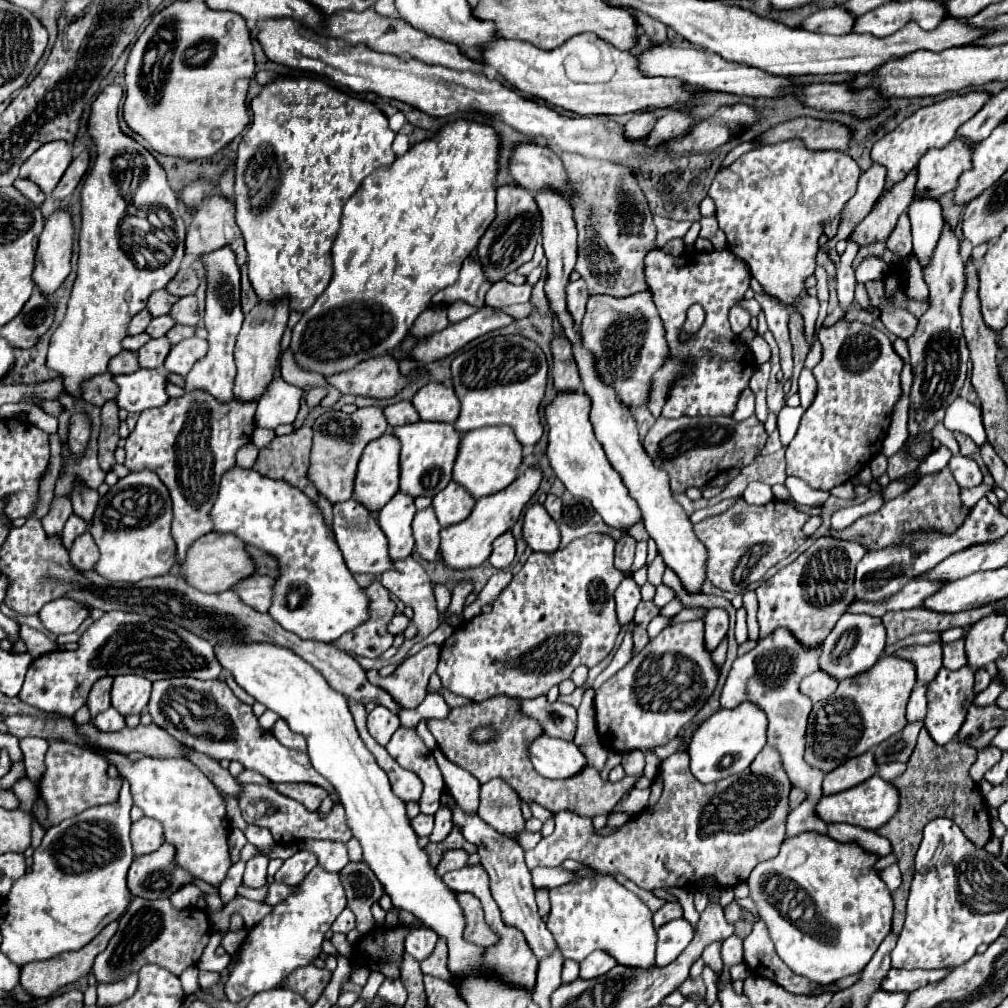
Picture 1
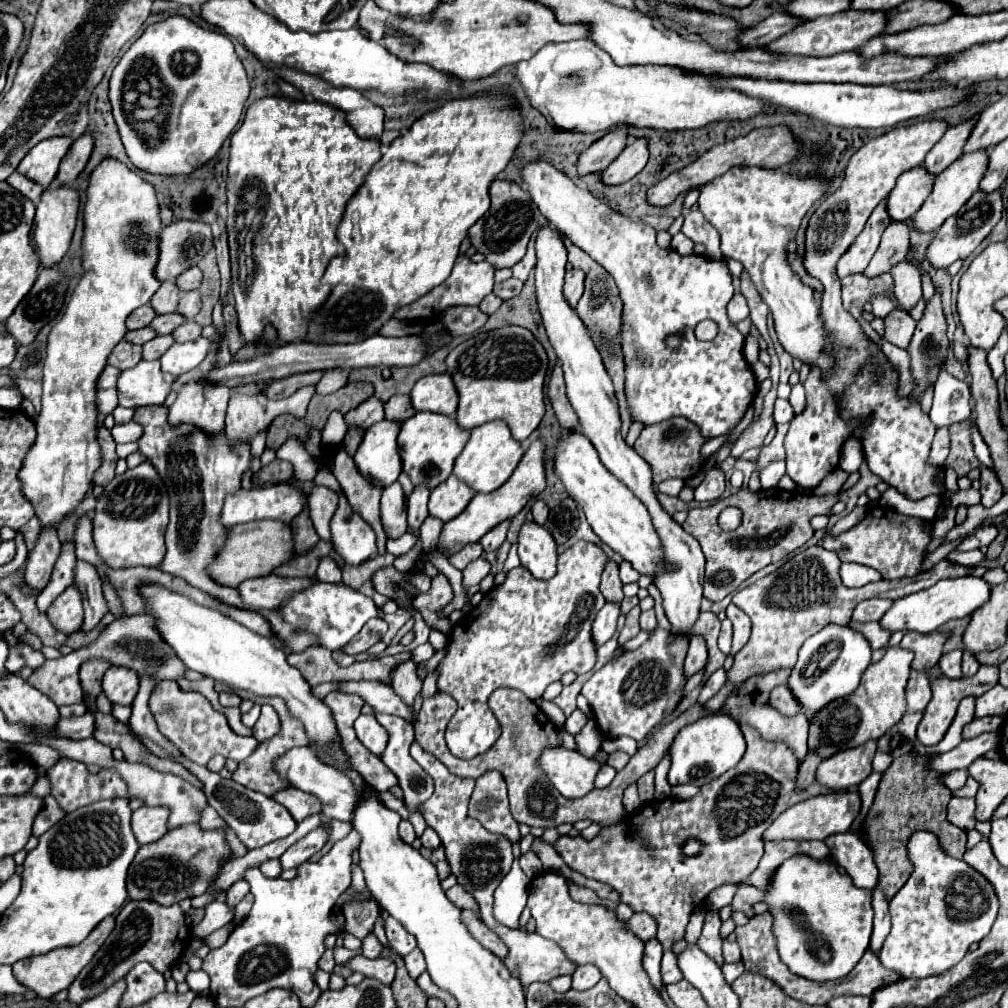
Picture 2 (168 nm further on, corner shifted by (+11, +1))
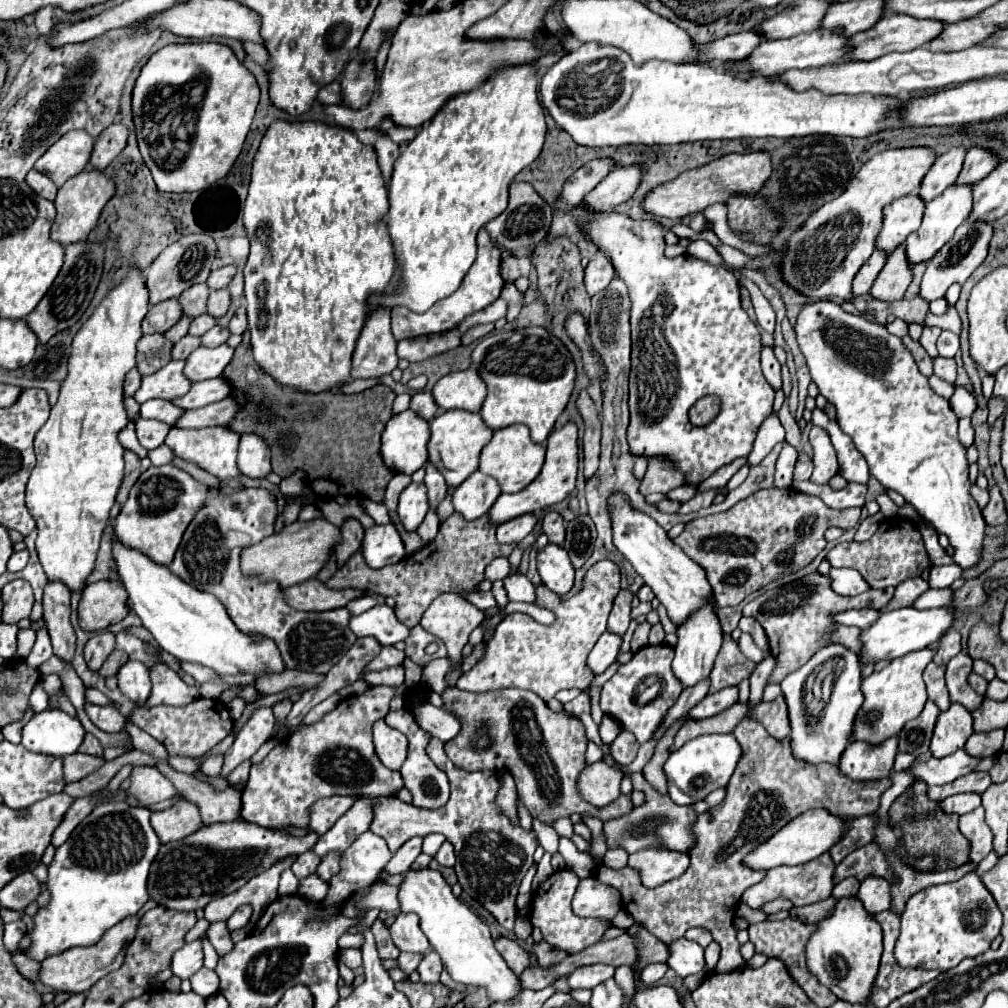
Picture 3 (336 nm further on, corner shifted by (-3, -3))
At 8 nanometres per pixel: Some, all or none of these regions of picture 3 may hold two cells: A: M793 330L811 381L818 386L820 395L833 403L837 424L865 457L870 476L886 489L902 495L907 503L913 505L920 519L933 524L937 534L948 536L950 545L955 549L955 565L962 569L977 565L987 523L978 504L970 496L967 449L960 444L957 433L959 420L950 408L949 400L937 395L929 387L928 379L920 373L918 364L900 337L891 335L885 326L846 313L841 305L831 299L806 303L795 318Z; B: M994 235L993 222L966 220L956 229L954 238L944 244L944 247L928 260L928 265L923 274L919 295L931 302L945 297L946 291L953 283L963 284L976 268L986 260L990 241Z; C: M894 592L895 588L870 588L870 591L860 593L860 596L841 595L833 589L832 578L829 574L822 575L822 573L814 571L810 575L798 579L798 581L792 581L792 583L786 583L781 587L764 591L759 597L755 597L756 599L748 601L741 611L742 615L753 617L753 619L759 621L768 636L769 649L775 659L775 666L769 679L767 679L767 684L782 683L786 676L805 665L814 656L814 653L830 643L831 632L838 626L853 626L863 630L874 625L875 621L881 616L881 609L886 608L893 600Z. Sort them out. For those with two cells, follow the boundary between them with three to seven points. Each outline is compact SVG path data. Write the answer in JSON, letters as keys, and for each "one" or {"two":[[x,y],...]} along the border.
{"A":"one","B":"one","C":{"two":[[880,610],[871,607],[845,610],[834,619],[839,625]]}}

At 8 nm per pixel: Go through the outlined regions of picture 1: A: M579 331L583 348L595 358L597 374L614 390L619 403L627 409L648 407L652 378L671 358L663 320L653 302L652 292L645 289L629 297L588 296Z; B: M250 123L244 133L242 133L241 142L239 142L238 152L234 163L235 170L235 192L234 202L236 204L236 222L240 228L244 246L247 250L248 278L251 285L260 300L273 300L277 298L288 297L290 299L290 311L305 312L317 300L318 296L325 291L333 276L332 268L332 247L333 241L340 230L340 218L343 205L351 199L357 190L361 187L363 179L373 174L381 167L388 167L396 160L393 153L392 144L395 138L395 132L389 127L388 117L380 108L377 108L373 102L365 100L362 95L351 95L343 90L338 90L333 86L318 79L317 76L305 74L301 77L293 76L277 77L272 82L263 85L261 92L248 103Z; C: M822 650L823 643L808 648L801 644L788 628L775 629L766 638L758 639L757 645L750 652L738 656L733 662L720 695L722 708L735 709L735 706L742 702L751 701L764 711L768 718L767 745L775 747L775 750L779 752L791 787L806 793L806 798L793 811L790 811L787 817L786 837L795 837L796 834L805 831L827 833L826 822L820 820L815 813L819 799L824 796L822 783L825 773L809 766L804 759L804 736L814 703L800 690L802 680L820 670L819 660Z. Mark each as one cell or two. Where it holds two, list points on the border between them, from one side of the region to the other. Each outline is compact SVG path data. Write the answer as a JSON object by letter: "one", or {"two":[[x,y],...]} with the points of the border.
{"A":"one","B":"one","C":"one"}

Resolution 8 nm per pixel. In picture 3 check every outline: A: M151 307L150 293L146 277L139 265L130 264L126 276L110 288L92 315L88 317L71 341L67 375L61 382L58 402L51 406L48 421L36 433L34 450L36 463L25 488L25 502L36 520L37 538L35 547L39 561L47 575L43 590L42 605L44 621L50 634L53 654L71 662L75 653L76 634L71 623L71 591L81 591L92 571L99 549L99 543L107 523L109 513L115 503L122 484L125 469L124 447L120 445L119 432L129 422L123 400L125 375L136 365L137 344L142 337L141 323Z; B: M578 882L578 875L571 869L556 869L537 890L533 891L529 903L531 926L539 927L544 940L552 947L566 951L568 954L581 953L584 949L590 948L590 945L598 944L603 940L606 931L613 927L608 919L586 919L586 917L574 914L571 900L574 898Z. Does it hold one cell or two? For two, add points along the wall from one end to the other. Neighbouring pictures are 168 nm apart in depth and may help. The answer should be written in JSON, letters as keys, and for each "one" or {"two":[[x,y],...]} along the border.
{"A":{"two":[[47,580],[61,580],[71,590]]},"B":"one"}

